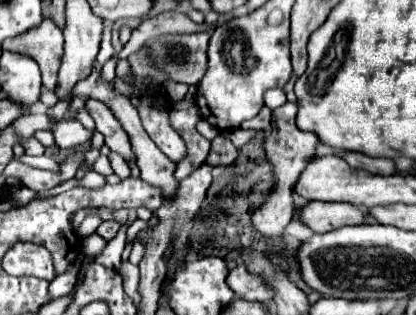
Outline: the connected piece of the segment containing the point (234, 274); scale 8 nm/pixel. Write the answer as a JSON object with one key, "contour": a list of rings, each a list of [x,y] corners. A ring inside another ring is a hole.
{"contour":[[[236,265],[228,273],[226,283],[236,293],[238,299],[246,299],[246,297],[270,297],[272,299],[272,291],[268,289],[268,285],[260,277],[246,273],[244,265]]]}

